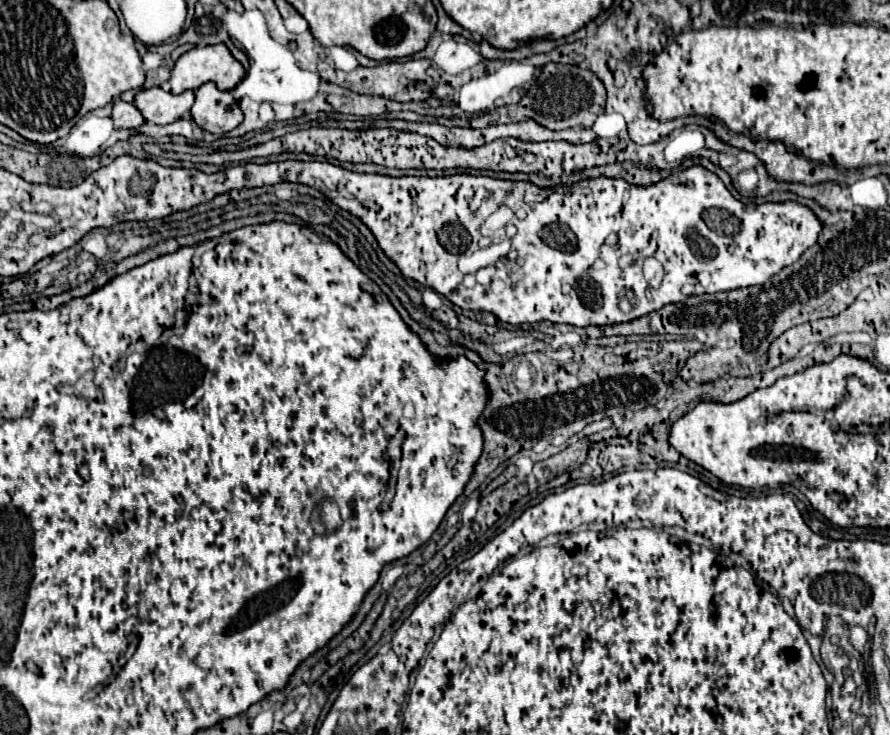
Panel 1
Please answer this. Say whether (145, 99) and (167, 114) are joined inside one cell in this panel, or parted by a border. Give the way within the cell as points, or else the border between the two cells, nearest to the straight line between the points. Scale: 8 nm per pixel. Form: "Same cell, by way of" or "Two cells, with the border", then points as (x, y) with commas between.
Same cell, by way of (159, 101)

